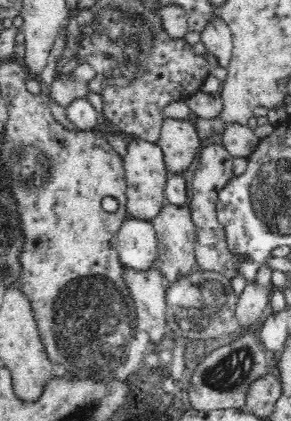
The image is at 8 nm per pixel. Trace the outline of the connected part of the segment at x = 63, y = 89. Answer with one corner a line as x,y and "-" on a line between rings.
89,62
78,64
64,75
56,75
50,84
49,96
64,108
73,104
73,100
89,94
89,83
95,78
96,72

